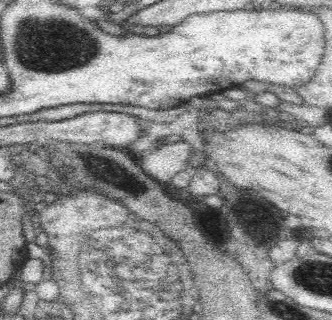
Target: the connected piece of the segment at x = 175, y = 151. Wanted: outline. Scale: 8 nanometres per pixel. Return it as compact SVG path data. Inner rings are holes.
M187 141L167 143L160 149L150 150L138 157L140 167L151 178L162 184L169 182L178 172L189 171L194 147Z

